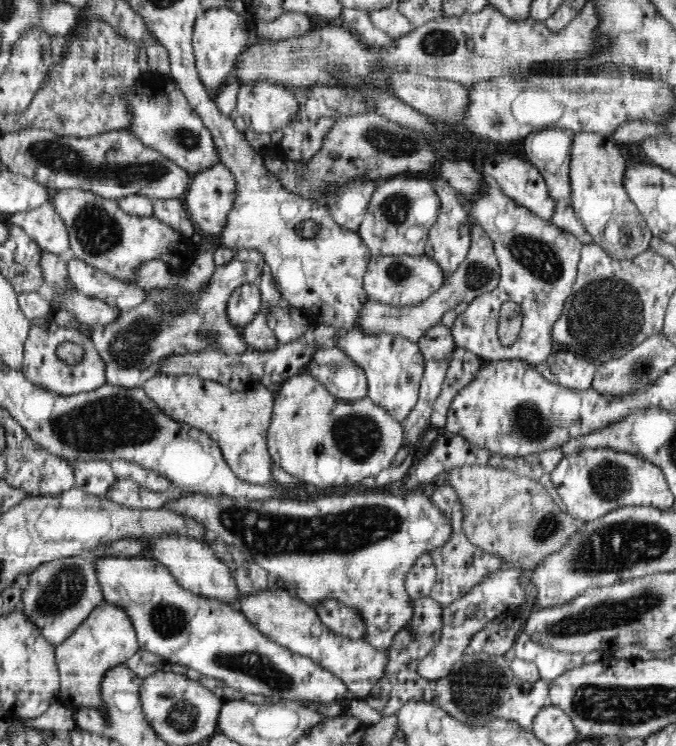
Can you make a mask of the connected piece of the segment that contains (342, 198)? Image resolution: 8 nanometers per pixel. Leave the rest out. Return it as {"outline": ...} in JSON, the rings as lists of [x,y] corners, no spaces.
{"outline":[[[364,180],[363,183],[342,188],[328,207],[333,219],[340,226],[356,232],[368,210],[372,194],[378,186],[375,181]]]}

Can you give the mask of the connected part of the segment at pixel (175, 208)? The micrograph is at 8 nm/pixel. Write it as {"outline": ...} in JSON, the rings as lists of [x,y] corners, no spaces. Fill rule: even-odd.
{"outline":[[[182,199],[153,200],[152,215],[186,237],[195,238],[199,235],[195,224],[185,210]]]}

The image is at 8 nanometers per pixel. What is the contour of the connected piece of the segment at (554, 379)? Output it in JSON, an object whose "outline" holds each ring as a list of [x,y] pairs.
{"outline":[[[564,350],[551,354],[545,361],[534,364],[534,368],[548,382],[572,390],[588,390],[592,386],[597,363]]]}

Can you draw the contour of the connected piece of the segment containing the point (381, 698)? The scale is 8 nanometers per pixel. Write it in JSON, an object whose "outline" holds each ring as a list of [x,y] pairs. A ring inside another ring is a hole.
{"outline":[[[428,596],[416,599],[413,606],[415,610],[410,629],[414,644],[404,650],[389,649],[386,674],[364,697],[365,701],[383,716],[396,715],[405,702],[415,700],[437,703],[463,723],[482,724],[492,719],[504,719],[530,729],[540,709],[549,704],[549,684],[542,680],[534,683],[520,681],[513,674],[511,666],[506,666],[509,656],[487,653],[464,654],[458,662],[454,662],[453,672],[440,680],[421,678],[417,670],[420,661],[436,648],[442,634],[443,608]]]}

